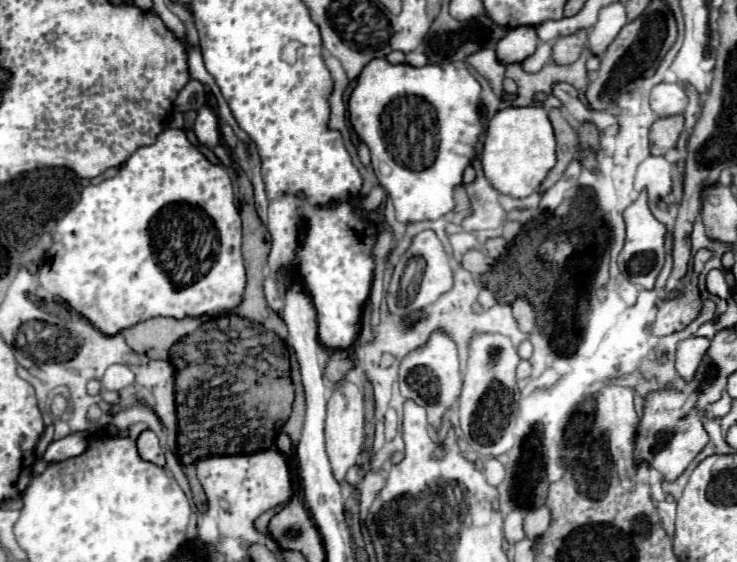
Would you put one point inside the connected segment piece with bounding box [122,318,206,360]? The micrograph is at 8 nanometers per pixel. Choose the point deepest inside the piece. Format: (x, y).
(155, 337)

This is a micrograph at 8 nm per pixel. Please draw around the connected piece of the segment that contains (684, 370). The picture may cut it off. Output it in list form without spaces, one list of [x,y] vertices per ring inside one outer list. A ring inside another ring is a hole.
[[[686,338],[678,344],[676,372],[682,376],[682,380],[694,378],[694,372],[698,370],[698,364],[702,362],[708,348],[710,348],[708,338]]]

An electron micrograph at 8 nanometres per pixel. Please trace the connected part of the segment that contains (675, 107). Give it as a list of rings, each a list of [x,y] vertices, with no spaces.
[[[666,82],[654,86],[650,92],[650,104],[658,116],[682,114],[688,104],[686,86],[684,84],[666,84]]]

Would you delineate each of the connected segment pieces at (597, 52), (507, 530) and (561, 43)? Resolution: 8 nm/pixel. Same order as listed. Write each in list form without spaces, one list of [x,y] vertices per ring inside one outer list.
[[[614,2],[606,8],[602,8],[598,22],[588,30],[588,48],[594,56],[602,56],[606,52],[606,48],[612,44],[614,36],[618,36],[618,32],[622,30],[622,26],[626,24],[626,12],[624,12],[624,4],[622,2]]]
[[[520,508],[512,510],[508,516],[506,516],[506,522],[504,522],[504,534],[506,534],[506,540],[508,544],[516,544],[524,538],[524,530],[522,530],[522,522],[524,522],[524,512]]]
[[[578,30],[576,34],[562,36],[554,42],[552,60],[556,64],[572,64],[574,60],[578,60],[584,44],[586,44],[586,30]]]

